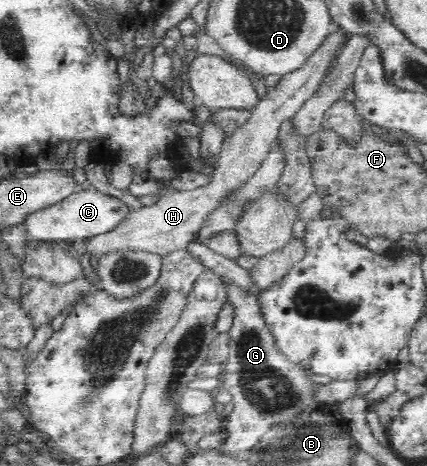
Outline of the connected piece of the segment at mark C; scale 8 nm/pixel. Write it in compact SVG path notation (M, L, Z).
M87 186L69 194L55 205L31 213L25 219L25 229L30 239L43 241L80 242L90 237L113 231L121 221L126 221L131 208L117 197L103 194Z

